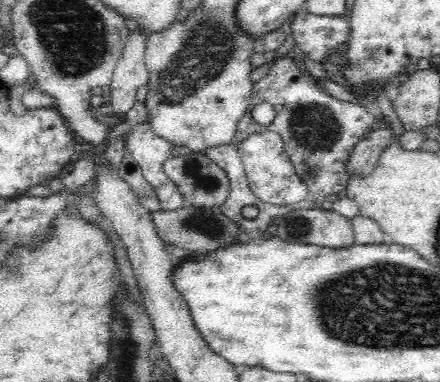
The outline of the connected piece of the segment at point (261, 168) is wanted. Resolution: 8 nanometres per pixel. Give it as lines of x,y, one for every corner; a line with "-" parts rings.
266,129
262,133
252,133
239,143
237,150
251,190
264,202
270,202
272,205
292,205
306,199
308,188
294,171
288,154
284,152
284,142
276,132

